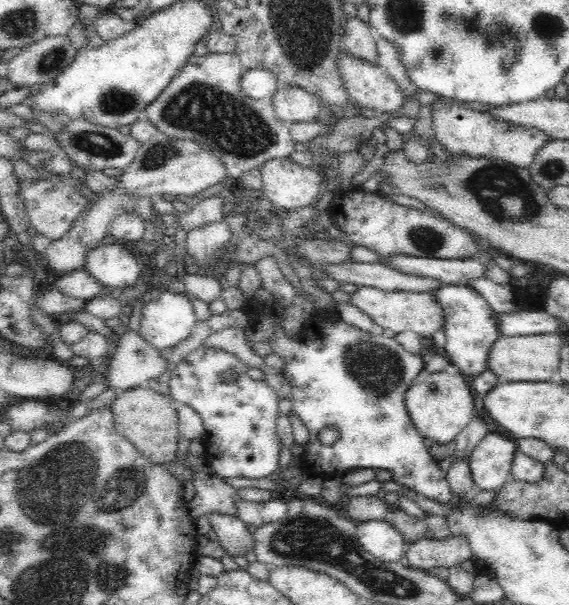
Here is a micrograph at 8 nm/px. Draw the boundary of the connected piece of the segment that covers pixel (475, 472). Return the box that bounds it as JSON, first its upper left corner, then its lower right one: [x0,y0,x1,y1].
[468,432,517,491]

